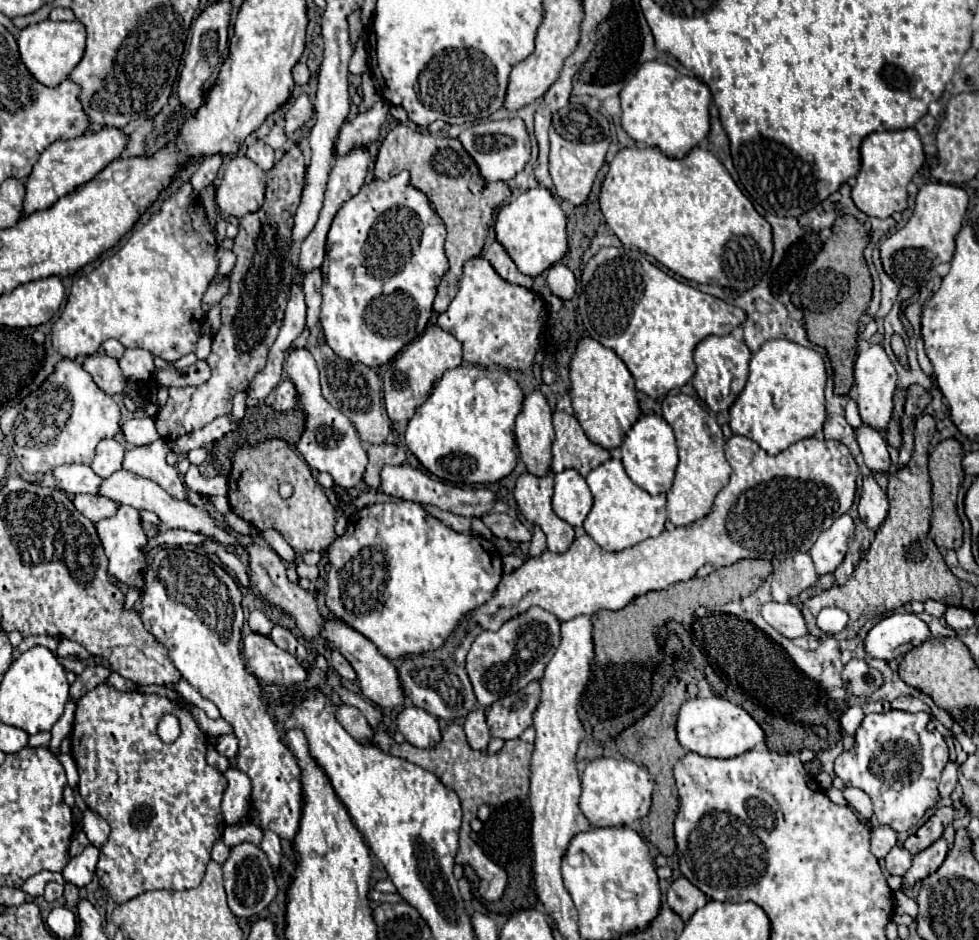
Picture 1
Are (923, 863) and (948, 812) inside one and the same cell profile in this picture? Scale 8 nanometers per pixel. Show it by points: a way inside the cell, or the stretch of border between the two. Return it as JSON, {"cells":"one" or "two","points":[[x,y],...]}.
{"cells":"two","points":[[913,856],[916,856],[920,851],[930,847],[934,841],[943,837]]}

